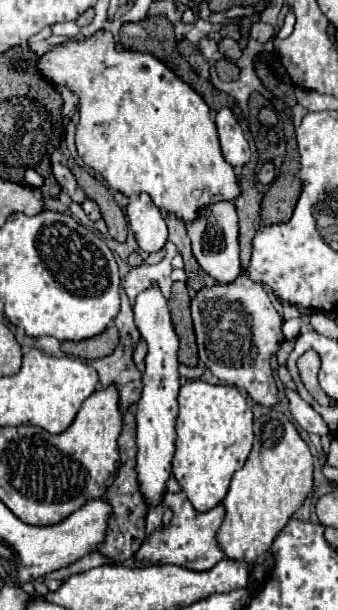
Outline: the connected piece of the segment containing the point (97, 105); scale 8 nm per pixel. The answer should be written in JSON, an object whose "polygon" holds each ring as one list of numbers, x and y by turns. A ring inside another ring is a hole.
{"polygon":[[100,31,94,37,82,41,82,43,64,43,64,45,56,45,54,51,48,51,42,55,38,69,42,71,42,75,56,83,56,85,66,85,72,93,76,93,80,97,80,123,76,127,76,149,78,155,82,157,82,161,92,167,96,173,100,173,106,183,112,189,118,189,120,193,124,193,126,197,132,195,140,195,140,193,148,193,154,201,154,205,170,215,176,215,178,219,182,219,186,225,192,223,192,219,196,219,196,211,200,211,200,205,208,205,208,203,216,203,216,201,234,201,236,195,240,195,240,185,236,179,236,173,232,169,230,163,226,163,222,151,220,151,220,143,218,143,218,133,216,133,216,125,210,117,210,109,204,103,204,99,190,87,186,85,182,79,178,79,164,63,160,63,156,57,152,57,150,53,134,53,134,51,126,51,126,49,116,49,116,43,112,39,112,35,108,31]]}

